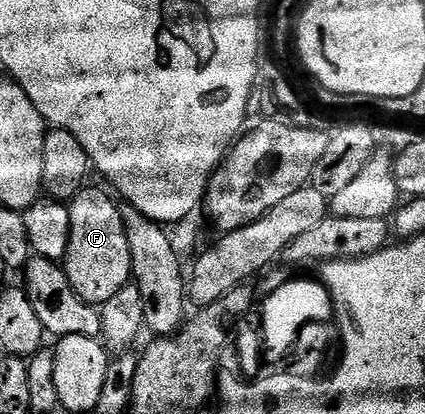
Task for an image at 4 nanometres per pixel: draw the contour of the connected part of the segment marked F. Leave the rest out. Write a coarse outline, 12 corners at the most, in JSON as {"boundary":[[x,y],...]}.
{"boundary":[[110,191],[69,201],[61,267],[87,304],[132,283],[129,242]]}

